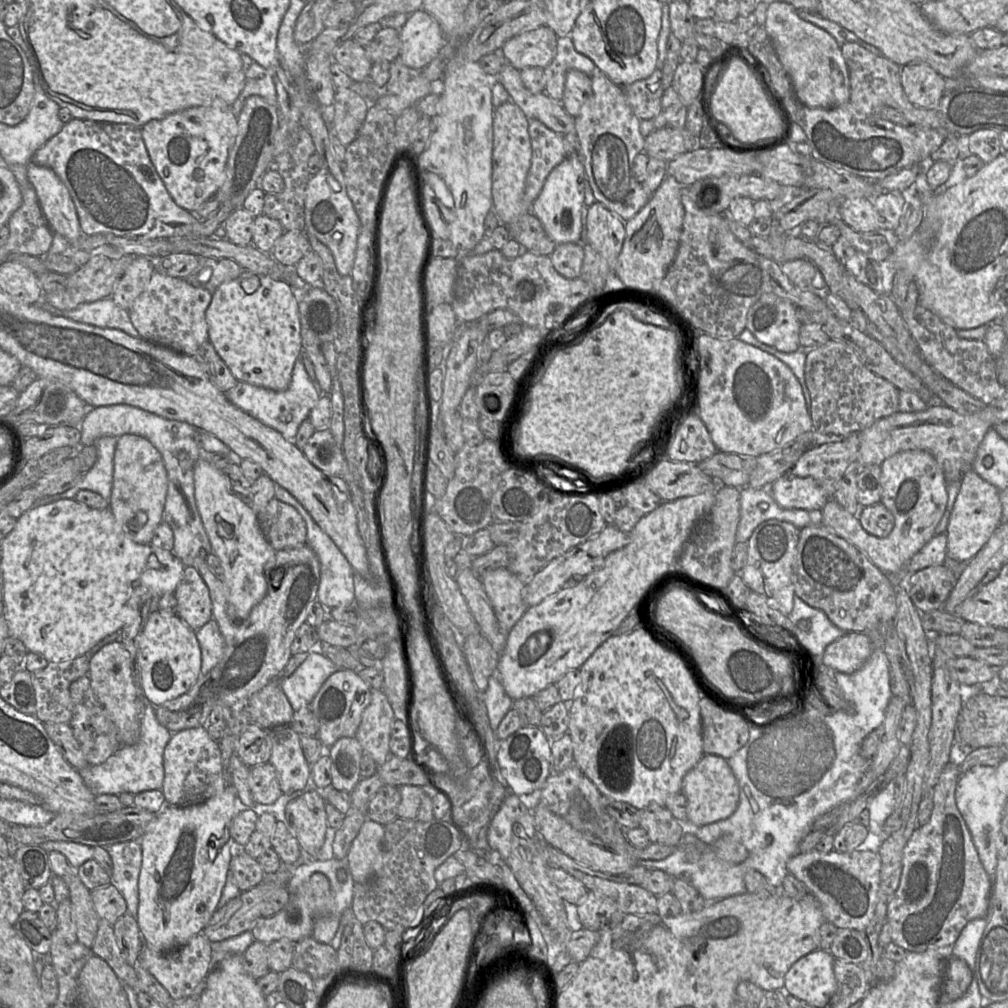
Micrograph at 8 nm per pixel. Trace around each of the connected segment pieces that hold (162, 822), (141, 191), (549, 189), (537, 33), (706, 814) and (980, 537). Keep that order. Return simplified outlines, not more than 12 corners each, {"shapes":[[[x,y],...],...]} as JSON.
{"shapes":[[[231,785],[140,837],[137,923],[164,953],[218,909],[244,805]],[[73,118],[31,161],[83,236],[206,238],[139,126]],[[566,157],[530,205],[556,245],[581,242],[584,164]],[[547,26],[508,40],[502,59],[522,70],[546,68],[559,37]],[[704,754],[685,775],[687,821],[729,818],[740,794],[727,760]],[[975,471],[960,485],[947,557],[971,560],[1002,523],[997,488]]]}

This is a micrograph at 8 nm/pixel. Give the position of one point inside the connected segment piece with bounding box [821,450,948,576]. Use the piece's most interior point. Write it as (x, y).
(914, 490)

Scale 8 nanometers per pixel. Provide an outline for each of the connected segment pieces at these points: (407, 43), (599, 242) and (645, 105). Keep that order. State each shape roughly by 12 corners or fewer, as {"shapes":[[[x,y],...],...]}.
{"shapes":[[[423,9],[409,14],[398,60],[428,65],[448,41]],[[597,201],[590,205],[585,241],[613,272],[624,221]],[[661,69],[623,87],[628,104],[641,120],[661,111]]]}

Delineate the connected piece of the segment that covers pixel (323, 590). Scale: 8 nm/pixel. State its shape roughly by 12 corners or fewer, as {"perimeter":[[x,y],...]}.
{"perimeter":[[288,490],[275,498],[306,523],[306,545],[318,557],[317,600],[326,608],[354,605],[355,571],[333,540]]}

